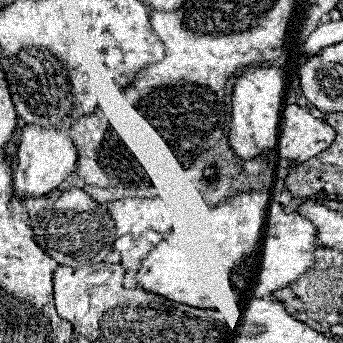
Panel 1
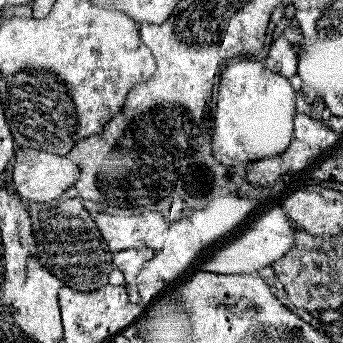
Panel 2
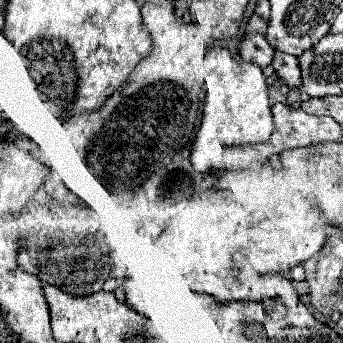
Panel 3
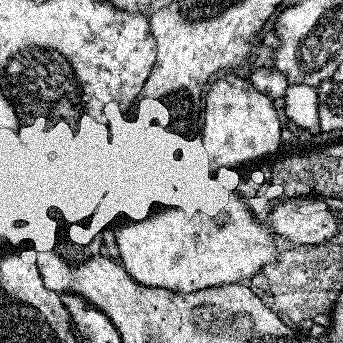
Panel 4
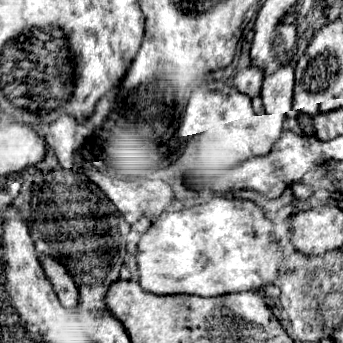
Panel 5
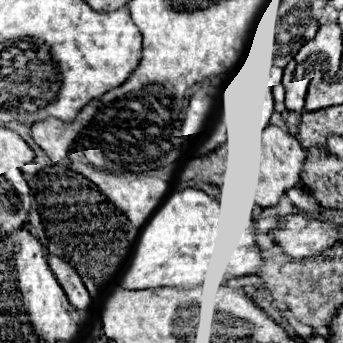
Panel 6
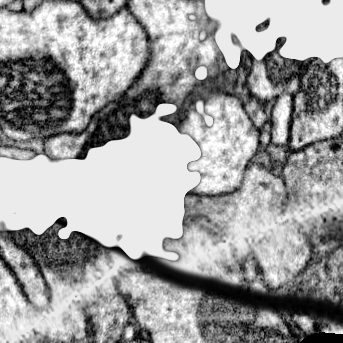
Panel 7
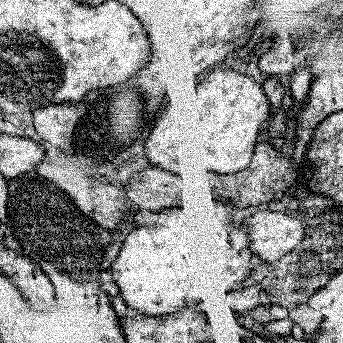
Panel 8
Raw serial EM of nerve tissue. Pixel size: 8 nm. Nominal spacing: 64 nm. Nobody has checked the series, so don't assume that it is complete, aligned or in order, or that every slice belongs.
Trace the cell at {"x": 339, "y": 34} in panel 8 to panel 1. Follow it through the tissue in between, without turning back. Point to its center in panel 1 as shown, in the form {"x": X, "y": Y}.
{"x": 341, "y": 81}

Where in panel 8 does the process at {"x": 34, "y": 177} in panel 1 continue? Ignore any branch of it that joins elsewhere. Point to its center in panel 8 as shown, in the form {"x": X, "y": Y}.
{"x": 11, "y": 156}

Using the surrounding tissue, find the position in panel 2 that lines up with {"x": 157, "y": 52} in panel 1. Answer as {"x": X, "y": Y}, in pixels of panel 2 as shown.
{"x": 145, "y": 71}

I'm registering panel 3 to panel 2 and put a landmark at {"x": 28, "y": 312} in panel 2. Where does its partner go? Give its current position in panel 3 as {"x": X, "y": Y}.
{"x": 18, "y": 305}

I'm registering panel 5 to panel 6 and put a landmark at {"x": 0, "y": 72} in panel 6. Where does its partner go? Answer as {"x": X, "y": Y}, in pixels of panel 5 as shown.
{"x": 22, "y": 62}

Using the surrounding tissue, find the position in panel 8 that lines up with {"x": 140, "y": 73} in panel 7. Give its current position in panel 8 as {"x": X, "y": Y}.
{"x": 131, "y": 60}

